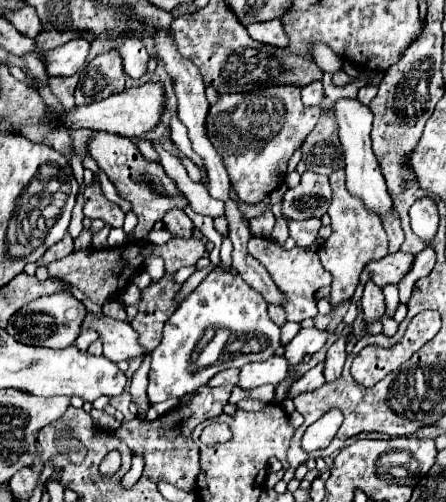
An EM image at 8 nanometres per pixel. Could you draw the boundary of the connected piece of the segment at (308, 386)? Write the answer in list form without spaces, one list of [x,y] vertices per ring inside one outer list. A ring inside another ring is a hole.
[[[319,362],[313,370],[309,370],[307,374],[303,374],[293,386],[291,386],[291,392],[289,396],[293,398],[295,394],[301,394],[301,392],[311,392],[319,386],[325,384],[325,376],[323,376],[323,368],[325,368],[325,362]]]

